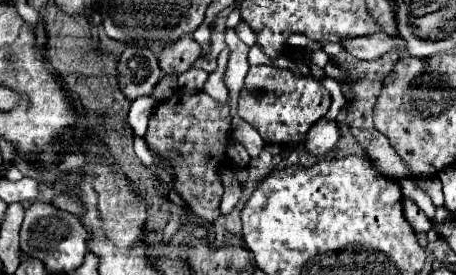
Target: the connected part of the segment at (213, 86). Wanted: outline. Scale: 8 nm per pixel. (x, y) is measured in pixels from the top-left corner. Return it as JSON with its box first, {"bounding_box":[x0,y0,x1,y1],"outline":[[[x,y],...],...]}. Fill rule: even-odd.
{"bounding_box":[203,49,229,103],"outline":[[[225,49],[225,51],[219,53],[217,69],[207,77],[207,81],[203,85],[203,91],[219,103],[225,103],[229,99],[229,91],[227,91],[227,85],[223,81],[223,75],[225,75],[225,69],[227,69],[227,59],[229,59],[229,51]]]}

